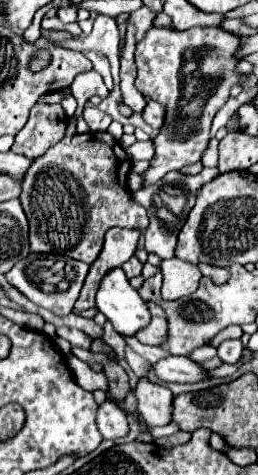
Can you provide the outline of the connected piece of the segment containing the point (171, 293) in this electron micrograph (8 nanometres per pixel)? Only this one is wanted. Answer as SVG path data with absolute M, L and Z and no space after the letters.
M178 257L162 261L163 284L161 295L163 299L176 300L196 291L202 273L194 263L182 261Z

